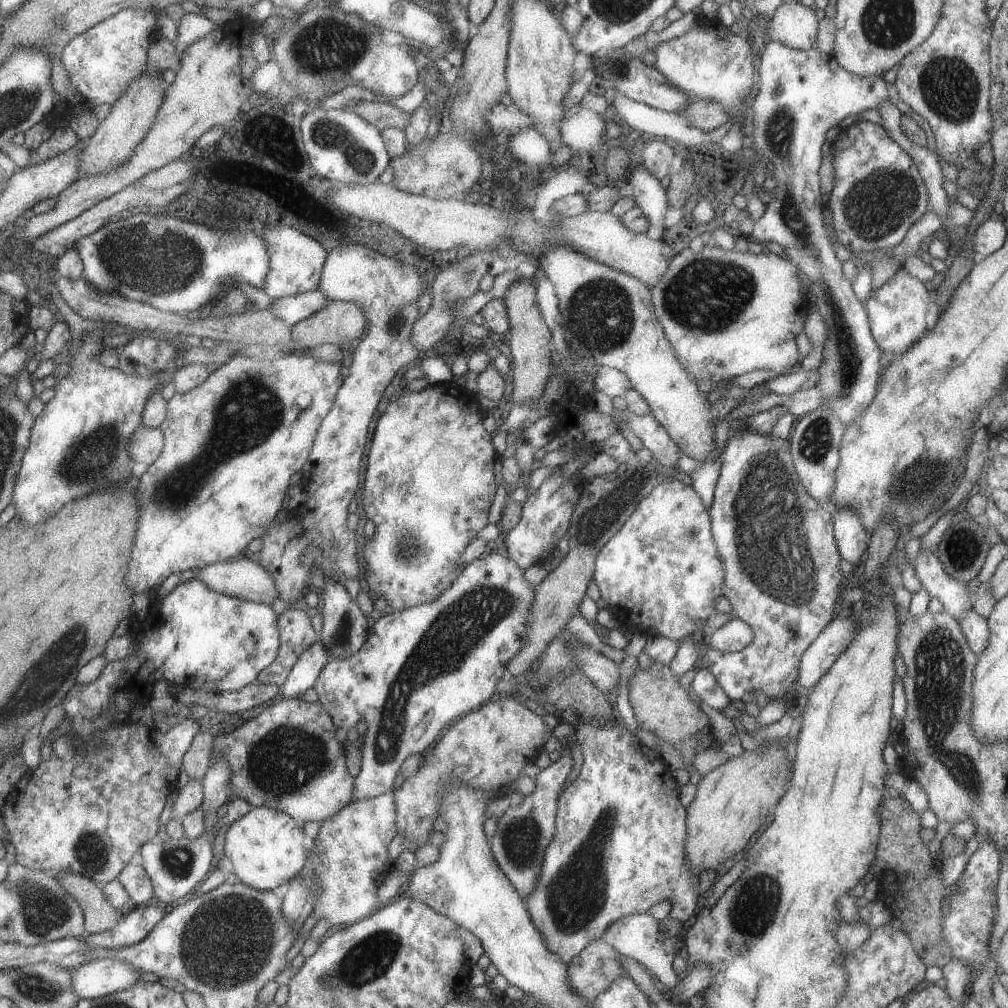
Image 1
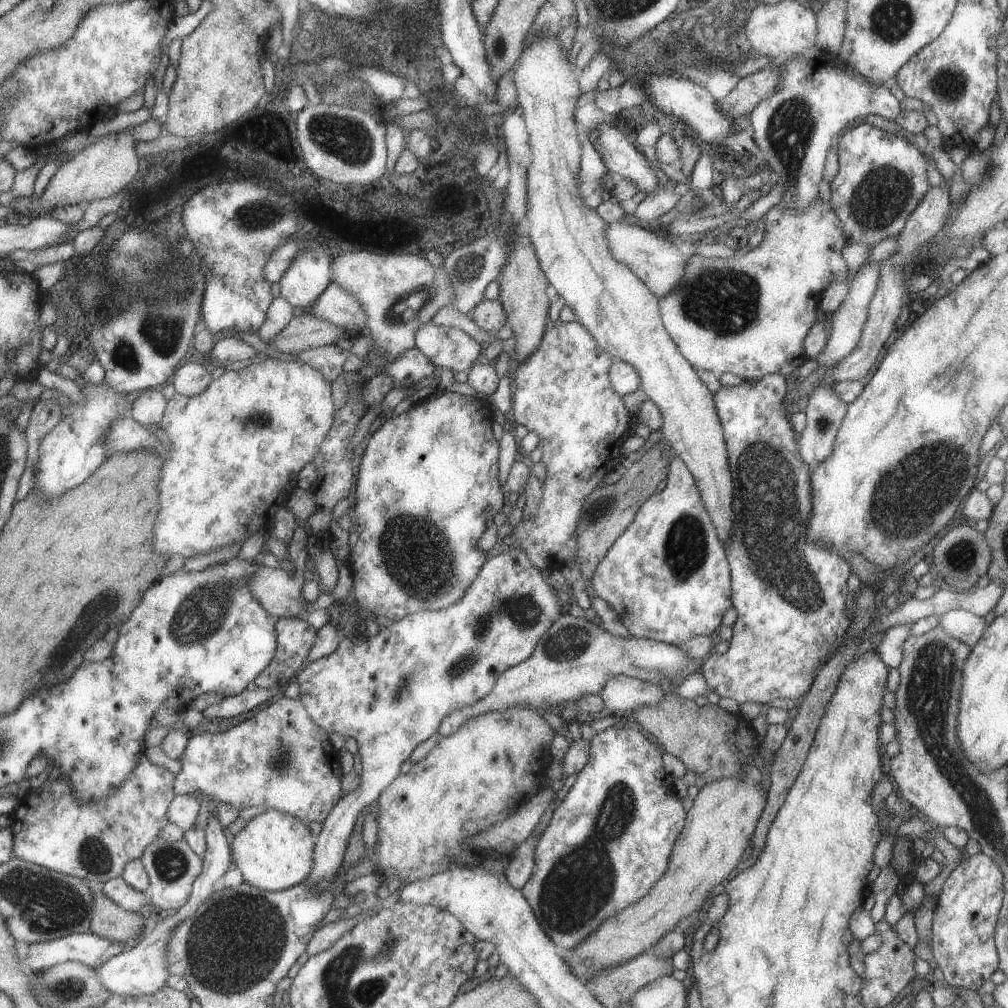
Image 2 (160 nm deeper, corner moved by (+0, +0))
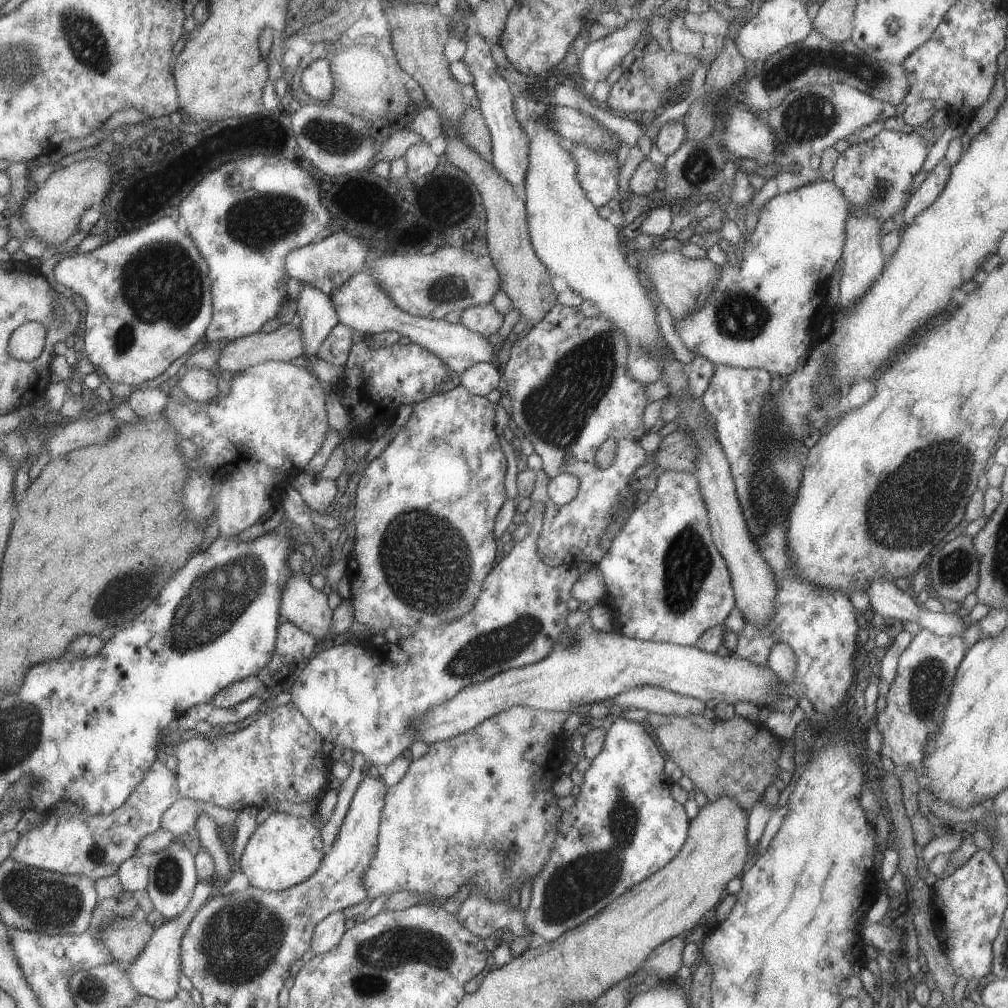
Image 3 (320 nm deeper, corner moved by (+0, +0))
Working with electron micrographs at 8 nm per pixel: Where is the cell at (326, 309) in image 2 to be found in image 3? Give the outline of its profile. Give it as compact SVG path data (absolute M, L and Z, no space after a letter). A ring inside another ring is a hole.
M367 269L347 278L343 286L331 294L330 300L333 302L339 324L345 324L351 330L361 332L364 336L394 331L401 336L403 341L421 346L431 354L435 354L437 358L441 358L441 362L453 372L455 377L461 376L463 371L473 364L498 365L499 361L496 358L498 350L489 344L487 338L468 330L460 323L448 324L441 319L415 317L403 312L401 308L393 306L393 302L387 298L387 294L377 284L373 284L373 278Z

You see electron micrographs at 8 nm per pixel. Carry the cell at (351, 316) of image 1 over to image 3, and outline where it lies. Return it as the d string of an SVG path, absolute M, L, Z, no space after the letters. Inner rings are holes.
M287 324L279 325L279 328L273 332L269 332L269 334L257 332L227 342L227 344L219 350L216 364L224 375L239 374L243 372L245 368L249 368L249 366L256 366L266 361L282 361L285 363L299 362L303 354L305 354L305 350L303 350L301 328Z

